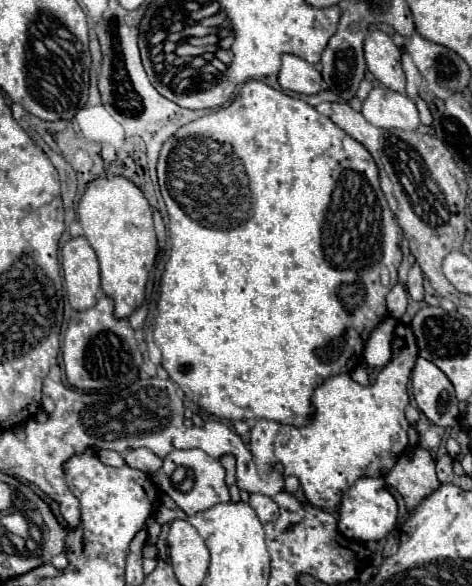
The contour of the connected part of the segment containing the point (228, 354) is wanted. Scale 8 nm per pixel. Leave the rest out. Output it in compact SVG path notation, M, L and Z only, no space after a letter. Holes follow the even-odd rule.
M247 81L241 85L237 97L233 103L229 103L227 107L221 107L219 111L213 111L197 121L191 121L187 125L183 125L171 139L165 141L161 155L159 155L159 163L157 163L157 177L159 177L159 187L161 187L161 195L169 213L169 233L171 233L171 255L165 263L165 271L161 275L161 293L159 293L159 303L157 303L157 321L153 325L153 341L155 345L161 349L161 365L165 367L165 371L169 373L169 377L183 389L183 393L197 403L199 407L203 407L207 413L219 417L219 419L230 419L231 421L255 421L255 419L273 419L279 423L289 423L289 425L307 425L309 417L313 413L311 407L311 393L313 389L323 383L325 379L339 375L339 373L351 373L353 367L357 367L363 361L363 345L369 339L369 333L385 319L387 315L387 307L385 307L385 295L389 293L389 289L397 283L397 267L401 263L401 249L399 249L399 239L401 239L401 227L393 215L393 211L387 205L385 193L381 191L379 185L379 169L377 163L373 161L371 153L359 143L355 141L351 135L347 135L343 129L339 129L329 117L321 115L315 111L315 107L311 107L309 103L295 99L283 91L277 91L273 87L269 87L263 81ZM381 267L389 267L389 287L381 285Z

